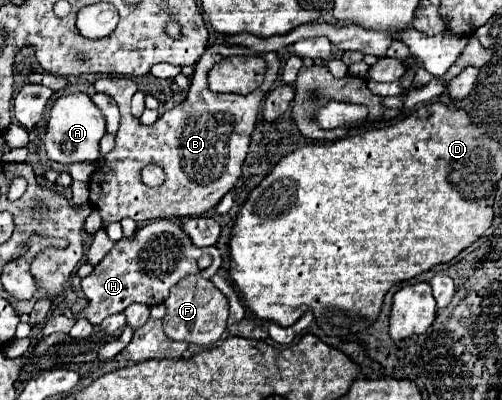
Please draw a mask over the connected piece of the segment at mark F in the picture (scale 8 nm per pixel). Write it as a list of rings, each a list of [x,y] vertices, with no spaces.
[[[201,274],[179,280],[171,288],[165,300],[165,306],[167,306],[167,314],[163,318],[163,330],[171,340],[183,340],[189,344],[209,346],[209,344],[215,344],[225,332],[225,322],[229,316],[229,302],[221,294],[221,290],[215,288],[215,284],[203,278]]]

